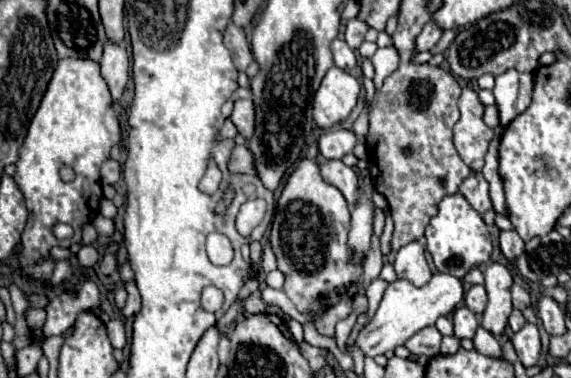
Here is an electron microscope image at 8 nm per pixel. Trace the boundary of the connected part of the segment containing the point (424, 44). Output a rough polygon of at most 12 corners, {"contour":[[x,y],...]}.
{"contour":[[434,22],[422,28],[414,52],[430,50],[442,36]]}

